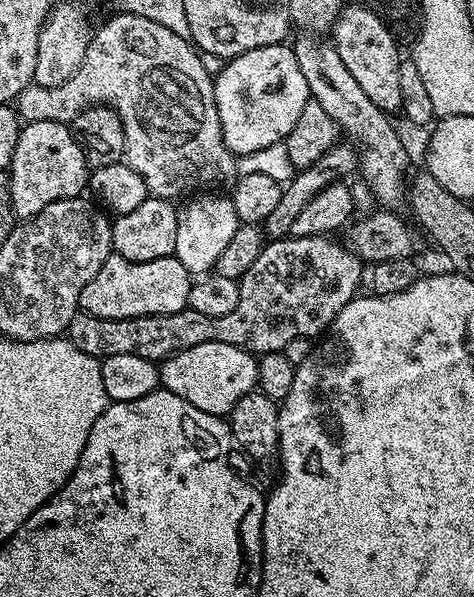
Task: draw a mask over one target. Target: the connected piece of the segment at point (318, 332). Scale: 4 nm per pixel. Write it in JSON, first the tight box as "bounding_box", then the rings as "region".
{"bounding_box":[66,235,366,361],"region":[[[327,235],[298,237],[265,242],[258,261],[239,279],[240,300],[226,316],[207,316],[191,309],[146,317],[94,317],[94,313],[76,310],[70,317],[66,338],[82,353],[101,361],[118,353],[137,354],[153,361],[163,361],[182,349],[206,341],[238,345],[259,357],[271,351],[282,351],[295,339],[320,337],[332,326],[351,299],[357,298],[366,275],[360,256],[347,246],[335,243]]]}

